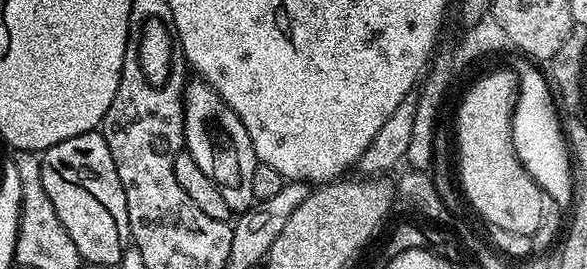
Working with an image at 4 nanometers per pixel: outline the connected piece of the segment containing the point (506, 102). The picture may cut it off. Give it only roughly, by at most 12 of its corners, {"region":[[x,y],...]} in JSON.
{"region":[[519,77],[468,86],[459,180],[491,228],[534,237],[549,204],[514,150]]}

